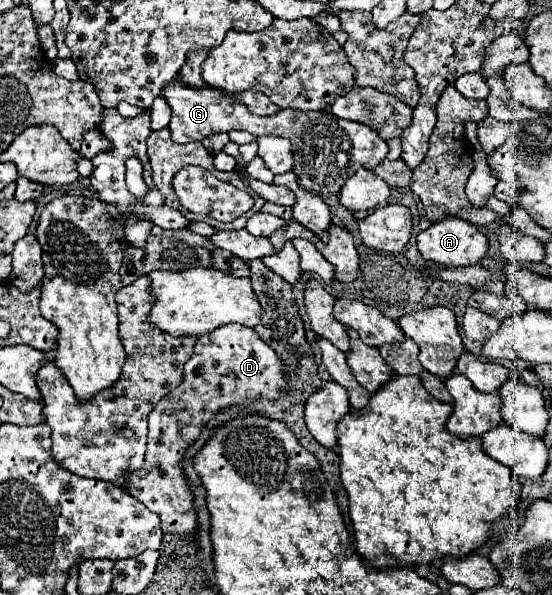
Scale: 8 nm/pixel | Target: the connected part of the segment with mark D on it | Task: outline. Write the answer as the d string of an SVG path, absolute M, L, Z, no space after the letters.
M227 324L221 326L219 330L213 330L211 334L205 334L197 340L195 352L185 364L185 374L183 382L179 388L171 390L149 414L149 436L147 436L147 454L145 454L145 464L135 470L125 474L125 488L129 494L133 494L137 500L141 500L149 510L157 512L161 518L161 530L171 536L187 538L193 540L199 532L199 522L197 522L197 510L193 506L193 490L189 480L183 474L183 456L187 448L201 436L203 426L211 420L211 414L217 414L225 408L231 406L243 406L247 402L255 402L259 398L267 400L277 400L279 396L287 394L291 390L289 382L285 380L283 372L283 362L277 356L273 348L269 348L253 328L241 326L241 324Z

